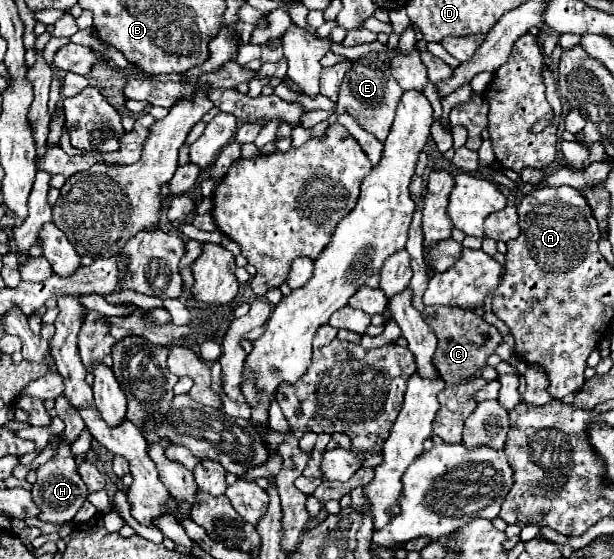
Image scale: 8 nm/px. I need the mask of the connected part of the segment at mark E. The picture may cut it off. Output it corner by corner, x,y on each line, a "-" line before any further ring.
370,53
352,63
352,67
346,71
346,77
340,85
338,93
338,103
336,103
336,113
348,113
352,115
362,129
372,133
378,141
386,141
396,105
400,101
400,95
404,93
396,81
392,81
392,73
388,73
388,55
386,53

